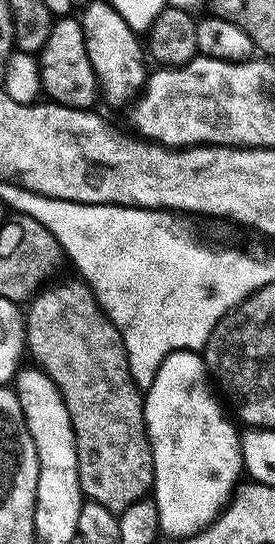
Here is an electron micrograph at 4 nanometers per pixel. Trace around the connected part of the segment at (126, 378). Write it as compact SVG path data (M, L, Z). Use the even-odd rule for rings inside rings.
M81 279L73 280L51 280L29 298L24 309L26 348L29 360L31 357L34 360L31 362L46 373L48 379L52 379L64 399L64 407L68 407L68 419L72 419L76 439L83 498L100 503L100 507L108 507L108 511L117 515L132 507L132 503L143 500L154 487L152 447L146 434L146 416L142 410L144 393L132 379L120 331L98 306L89 285Z

